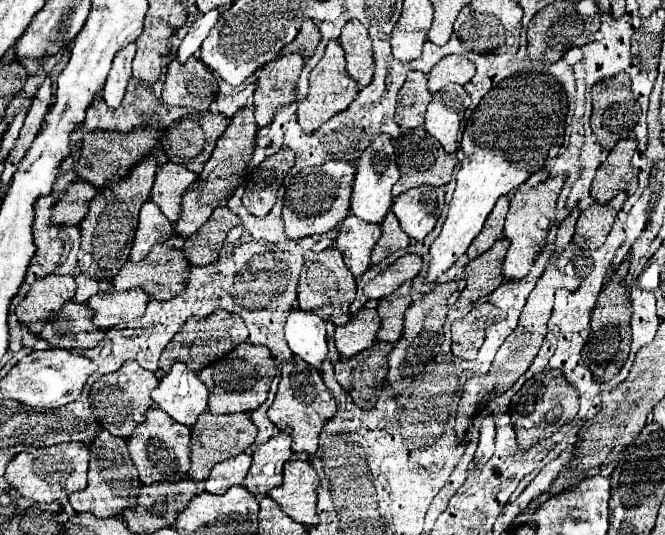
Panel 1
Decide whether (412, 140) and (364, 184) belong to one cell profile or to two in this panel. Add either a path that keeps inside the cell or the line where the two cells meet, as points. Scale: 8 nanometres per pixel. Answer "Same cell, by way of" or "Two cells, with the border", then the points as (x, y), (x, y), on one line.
Two cells, with the border (391, 139), (395, 150), (396, 162), (401, 172), (400, 181), (396, 182), (396, 185), (392, 188), (392, 194), (395, 197)

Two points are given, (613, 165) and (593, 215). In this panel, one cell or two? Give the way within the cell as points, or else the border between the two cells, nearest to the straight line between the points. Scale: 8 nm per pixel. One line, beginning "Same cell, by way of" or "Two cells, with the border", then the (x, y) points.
Two cells, with the border (595, 201), (599, 201), (599, 203), (608, 203), (614, 196), (616, 196), (616, 194), (622, 193), (623, 191), (627, 192), (629, 195)

